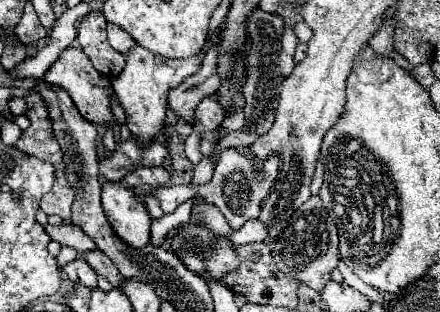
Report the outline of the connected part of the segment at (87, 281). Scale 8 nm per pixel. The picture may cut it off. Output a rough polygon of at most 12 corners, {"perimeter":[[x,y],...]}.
{"perimeter":[[86,260],[66,266],[72,282],[90,290],[98,288],[98,276]]}

